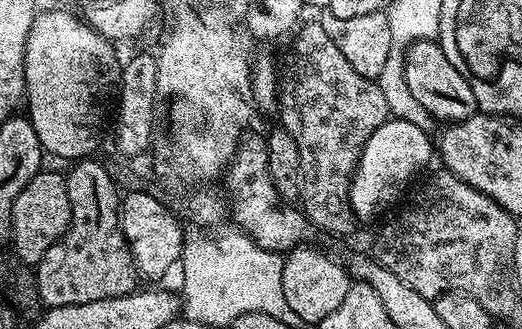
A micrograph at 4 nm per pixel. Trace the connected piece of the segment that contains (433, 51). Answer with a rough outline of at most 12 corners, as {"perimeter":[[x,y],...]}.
{"perimeter":[[436,40],[406,49],[404,77],[433,121],[477,115]]}

